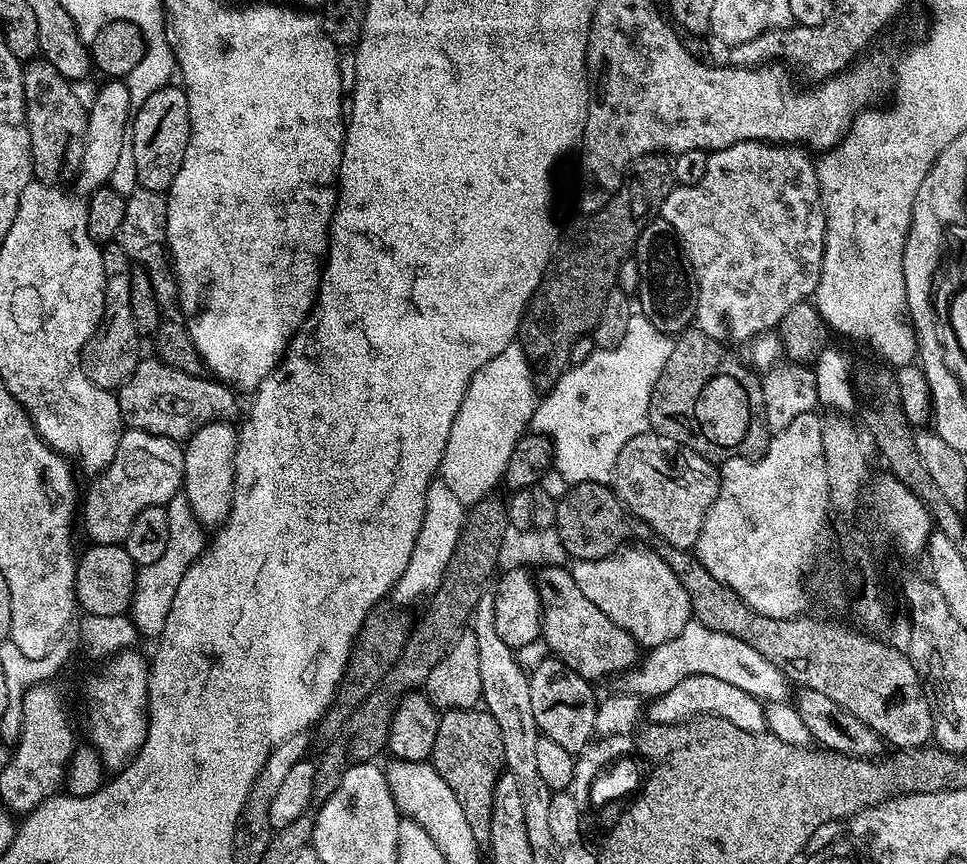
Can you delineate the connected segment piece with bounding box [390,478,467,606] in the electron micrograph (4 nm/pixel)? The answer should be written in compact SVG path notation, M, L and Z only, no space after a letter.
M434 478L427 488L422 529L418 532L418 538L415 539L409 565L406 566L403 576L399 578L390 593L391 599L394 598L395 605L409 606L408 604L424 595L424 597L431 595L440 587L446 567L449 566L450 558L453 557L454 548L457 546L466 516L466 506L451 493L444 480Z

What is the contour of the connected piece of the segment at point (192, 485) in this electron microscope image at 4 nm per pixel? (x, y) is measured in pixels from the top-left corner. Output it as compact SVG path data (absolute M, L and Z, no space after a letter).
M213 422L199 428L186 441L182 494L190 502L190 510L194 512L196 521L201 526L223 525L228 518L228 511L232 509L237 439L238 432L235 427L232 428L224 422Z

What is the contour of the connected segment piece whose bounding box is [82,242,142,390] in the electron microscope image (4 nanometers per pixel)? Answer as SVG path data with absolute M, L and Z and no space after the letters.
M112 242L103 249L104 254L104 319L98 329L98 334L88 341L84 347L82 367L88 375L88 380L94 386L109 390L119 390L134 374L140 365L142 353L140 343L142 337L134 326L134 313L130 311L130 278L133 263L129 260L120 245Z

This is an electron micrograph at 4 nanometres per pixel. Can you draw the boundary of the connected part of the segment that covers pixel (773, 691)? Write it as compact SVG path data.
M695 618L689 620L678 638L672 638L657 648L647 649L645 656L648 657L645 660L643 657L615 681L617 693L637 698L655 698L674 690L674 686L686 678L710 674L710 678L722 678L722 682L731 682L761 702L788 700L790 696L790 681L782 674L782 670L778 670L778 666L766 662L766 658L762 658L758 650L746 646L746 642L738 642L738 638L730 638L730 634L710 630Z

